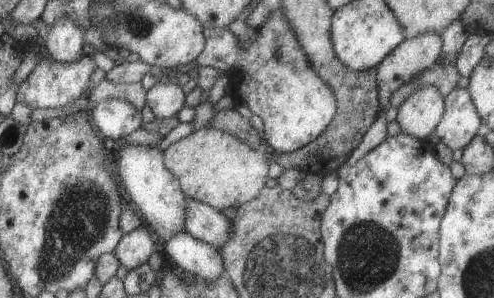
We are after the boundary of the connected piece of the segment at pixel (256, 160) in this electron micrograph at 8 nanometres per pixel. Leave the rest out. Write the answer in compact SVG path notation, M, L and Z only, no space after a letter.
M205 128L192 131L170 144L164 151L165 166L181 185L188 199L206 203L216 210L236 208L256 198L266 184L268 151L251 149L230 133Z

